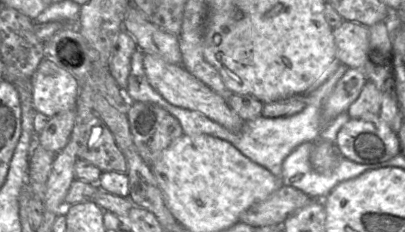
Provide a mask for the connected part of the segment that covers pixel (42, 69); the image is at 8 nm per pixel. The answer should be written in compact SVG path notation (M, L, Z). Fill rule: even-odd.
M44 58L32 76L33 107L51 118L63 111L75 109L80 83L65 68L50 58Z

